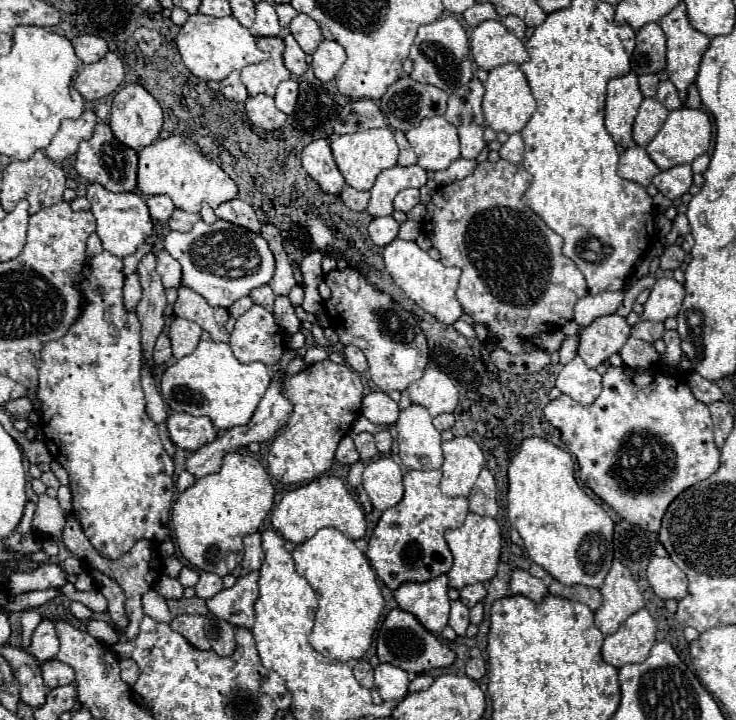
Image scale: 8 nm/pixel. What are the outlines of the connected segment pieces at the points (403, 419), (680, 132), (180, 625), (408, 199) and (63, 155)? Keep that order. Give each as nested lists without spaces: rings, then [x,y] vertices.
[[[412,404],[404,410],[400,410],[400,418],[396,420],[396,432],[398,432],[398,444],[400,444],[400,460],[410,470],[434,470],[442,466],[442,440],[440,432],[432,424],[432,416],[426,412],[424,406]]]
[[[682,106],[682,108],[670,112],[668,120],[664,122],[664,126],[656,134],[656,138],[646,146],[646,150],[660,170],[668,170],[678,164],[690,164],[696,156],[704,154],[710,146],[710,138],[712,138],[712,124],[710,124],[708,114],[700,108]]]
[[[184,614],[184,616],[176,616],[170,622],[170,628],[180,632],[194,648],[198,648],[198,650],[210,650],[210,642],[204,636],[204,624],[207,623],[207,620],[206,616]]]
[[[406,188],[402,192],[396,194],[394,198],[394,208],[396,210],[402,210],[402,212],[408,212],[410,208],[414,208],[416,204],[420,202],[420,192],[416,188]]]
[[[84,112],[76,120],[64,120],[58,134],[52,138],[50,146],[44,150],[44,154],[54,162],[62,162],[70,158],[78,150],[80,140],[90,138],[90,132],[94,130],[94,126],[96,126],[94,112]]]

